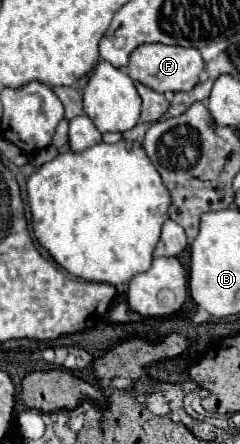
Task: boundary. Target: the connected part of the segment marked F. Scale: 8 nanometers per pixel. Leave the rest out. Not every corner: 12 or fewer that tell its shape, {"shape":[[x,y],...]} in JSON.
{"shape":[[152,43],[132,51],[126,73],[156,93],[190,91],[198,49]]}

